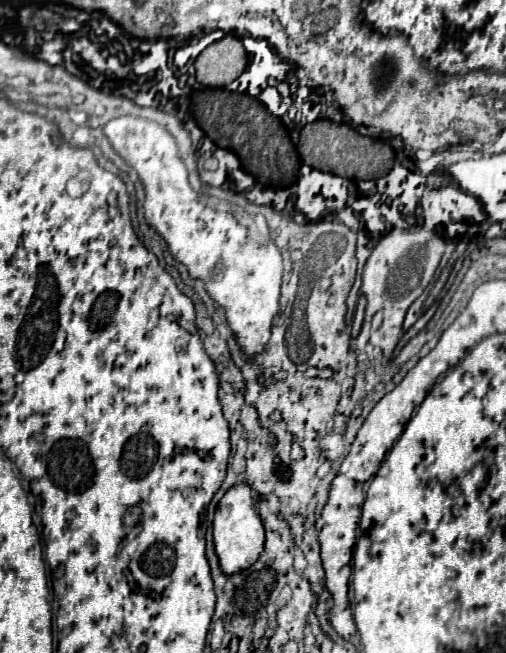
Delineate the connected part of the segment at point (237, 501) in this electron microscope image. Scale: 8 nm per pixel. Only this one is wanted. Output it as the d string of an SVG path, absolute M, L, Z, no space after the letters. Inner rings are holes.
M238 483L226 491L226 495L218 503L212 525L214 525L214 533L216 533L214 535L216 555L220 559L220 567L226 575L238 573L256 563L258 555L264 551L264 525L256 511L256 503L254 503L250 485Z

